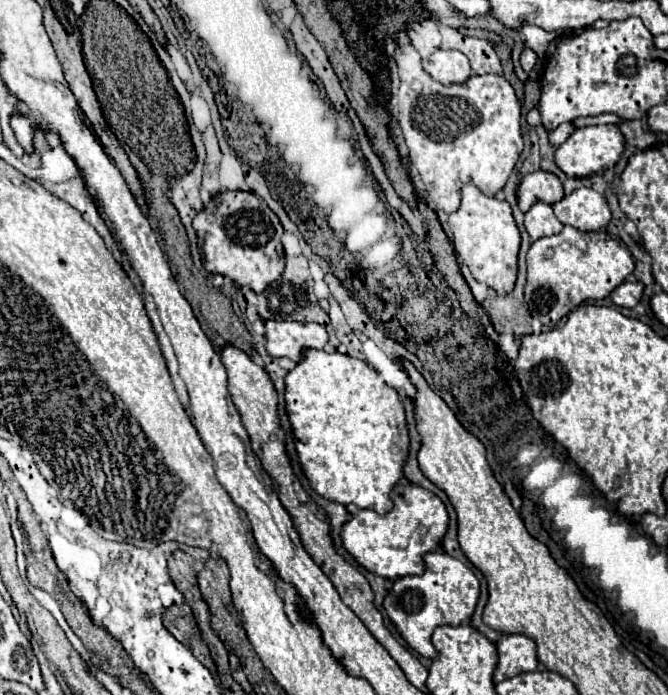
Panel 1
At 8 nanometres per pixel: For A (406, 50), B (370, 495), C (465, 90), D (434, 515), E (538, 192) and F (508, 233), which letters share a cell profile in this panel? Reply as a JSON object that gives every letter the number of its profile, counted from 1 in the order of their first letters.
{"A":1,"B":2,"C":1,"D":3,"E":4,"F":5}

